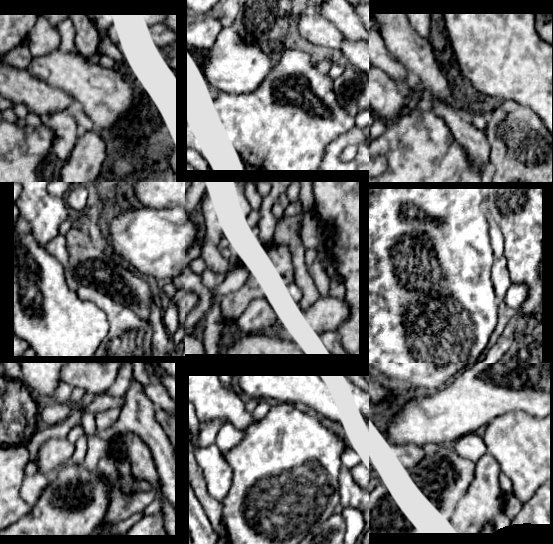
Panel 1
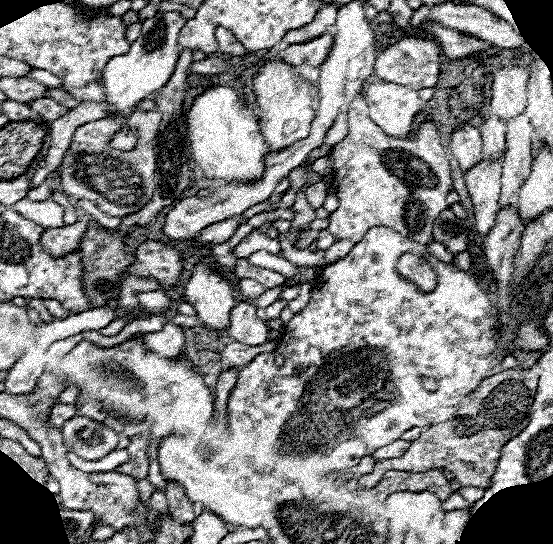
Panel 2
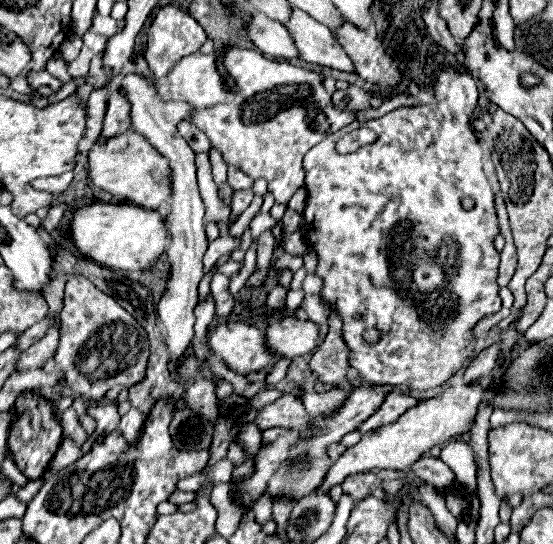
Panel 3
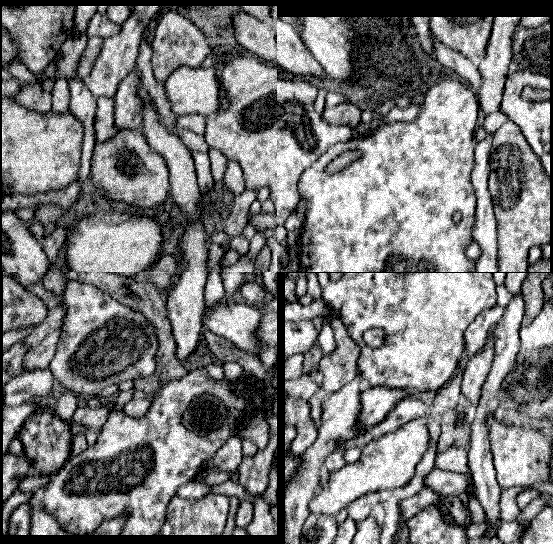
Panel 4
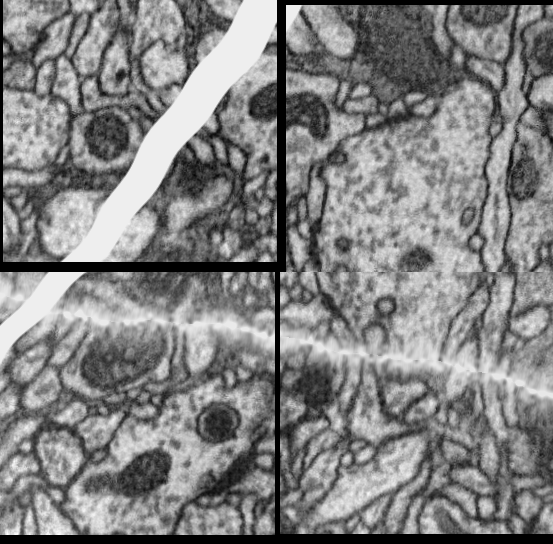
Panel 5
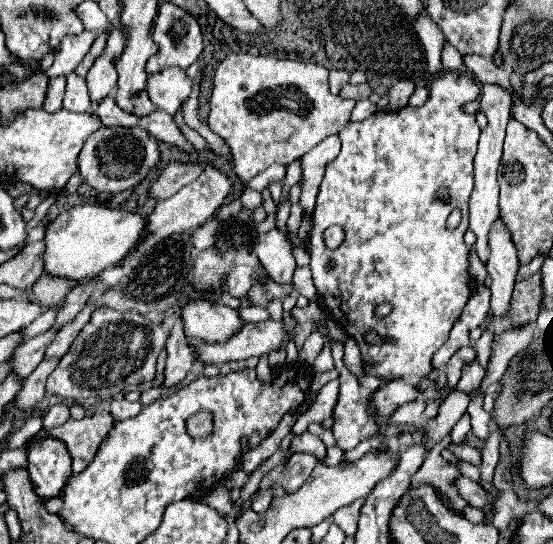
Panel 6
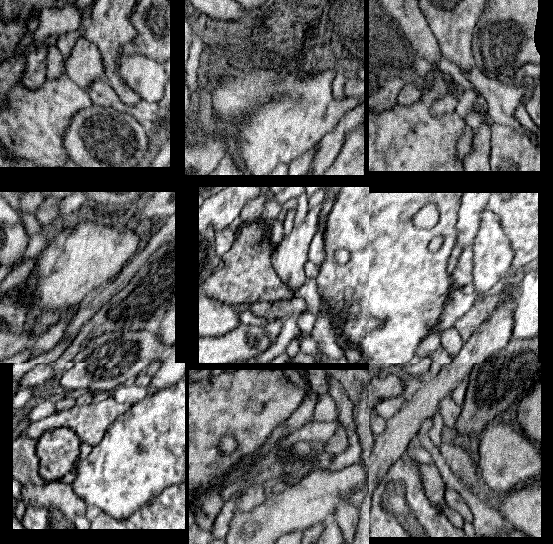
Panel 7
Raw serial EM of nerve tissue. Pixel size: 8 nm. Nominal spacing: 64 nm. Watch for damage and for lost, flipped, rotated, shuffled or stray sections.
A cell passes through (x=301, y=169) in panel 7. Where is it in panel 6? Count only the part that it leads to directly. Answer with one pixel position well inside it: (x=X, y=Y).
(x=294, y=174)

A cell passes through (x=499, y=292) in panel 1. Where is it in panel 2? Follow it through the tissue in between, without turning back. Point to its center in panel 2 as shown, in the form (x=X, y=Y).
(x=399, y=447)

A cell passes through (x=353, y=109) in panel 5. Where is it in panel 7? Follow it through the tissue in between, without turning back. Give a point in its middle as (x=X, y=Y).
(x=355, y=88)

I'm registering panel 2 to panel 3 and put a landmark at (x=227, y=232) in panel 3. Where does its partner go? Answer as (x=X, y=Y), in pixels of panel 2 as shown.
(x=285, y=204)

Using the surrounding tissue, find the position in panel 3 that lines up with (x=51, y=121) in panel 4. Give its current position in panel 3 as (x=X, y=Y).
(x=46, y=118)

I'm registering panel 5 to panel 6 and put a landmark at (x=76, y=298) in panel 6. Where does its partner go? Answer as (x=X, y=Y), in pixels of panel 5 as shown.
(x=76, y=297)

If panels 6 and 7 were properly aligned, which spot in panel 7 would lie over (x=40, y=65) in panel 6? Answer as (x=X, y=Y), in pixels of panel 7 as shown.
(x=21, y=38)

